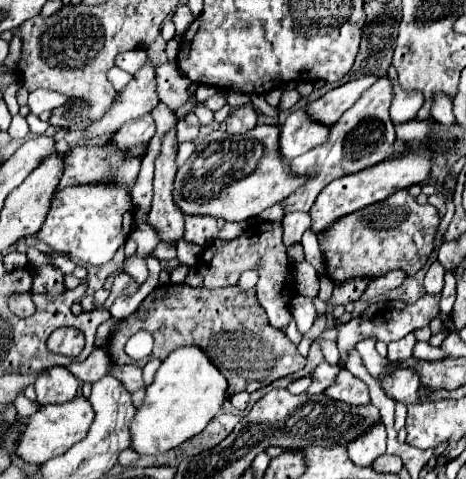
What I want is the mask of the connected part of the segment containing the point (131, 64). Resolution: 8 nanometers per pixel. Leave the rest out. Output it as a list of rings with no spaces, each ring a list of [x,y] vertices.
[[[139,48],[133,52],[123,52],[123,56],[119,56],[119,60],[117,60],[117,66],[129,74],[135,74],[137,68],[145,66],[143,62],[147,62],[147,60],[149,60],[147,52],[143,48]]]

